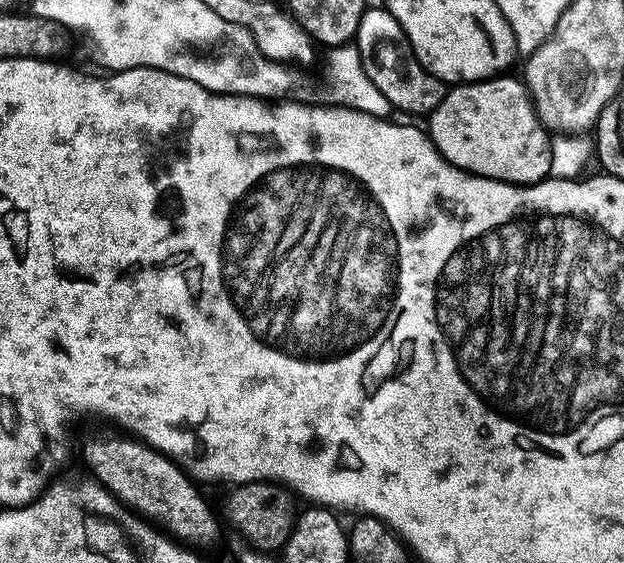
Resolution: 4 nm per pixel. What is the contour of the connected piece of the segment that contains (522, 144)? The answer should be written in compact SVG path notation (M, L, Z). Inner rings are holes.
M509 75L450 87L443 102L429 113L427 131L439 154L454 168L518 186L537 184L549 176L551 136L533 109L528 88Z

